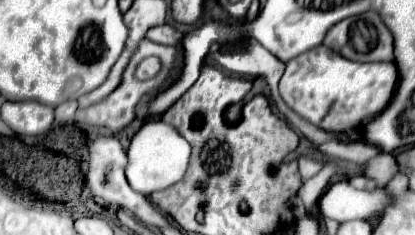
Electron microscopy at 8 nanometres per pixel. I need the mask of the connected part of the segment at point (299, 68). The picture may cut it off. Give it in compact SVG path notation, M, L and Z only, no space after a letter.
M318 45L286 63L286 71L280 79L280 97L292 107L292 111L308 119L312 125L340 133L348 127L360 127L370 121L392 97L394 85L394 63L356 63Z

